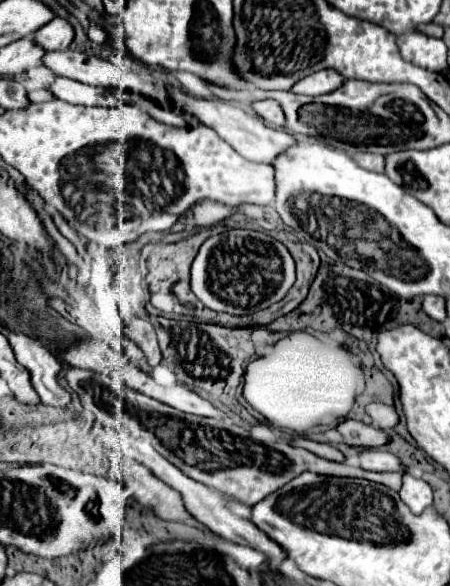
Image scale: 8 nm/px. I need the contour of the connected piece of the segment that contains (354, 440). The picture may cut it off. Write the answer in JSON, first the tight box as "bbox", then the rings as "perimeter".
{"bbox":[335,419,387,447],"perimeter":[[[347,419],[343,423],[339,423],[335,427],[341,435],[341,443],[349,445],[349,447],[381,447],[387,443],[387,433],[383,431],[375,431],[373,427],[355,421],[355,419]]]}

